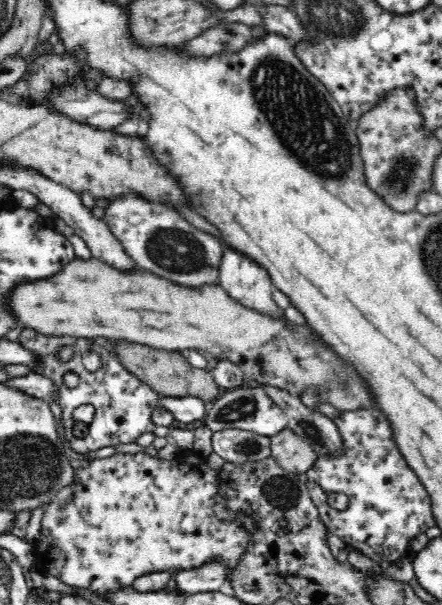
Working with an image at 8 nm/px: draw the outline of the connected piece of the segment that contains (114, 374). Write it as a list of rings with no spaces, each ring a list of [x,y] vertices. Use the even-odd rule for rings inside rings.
[[[24,330],[19,342],[36,351],[36,353],[40,353],[40,355],[58,353],[60,348],[64,348],[64,346],[70,346],[72,350],[76,350],[76,354],[68,362],[59,364],[55,360],[46,360],[46,364],[41,370],[46,376],[53,378],[54,382],[60,384],[61,399],[56,408],[59,412],[63,435],[74,451],[88,453],[100,450],[100,448],[106,448],[106,446],[114,447],[116,444],[130,444],[130,442],[135,442],[142,434],[152,433],[155,430],[156,426],[151,420],[151,414],[156,407],[156,399],[154,399],[156,393],[148,385],[138,381],[128,371],[123,370],[113,354],[109,353],[103,346],[95,345],[91,340],[87,339],[32,334],[32,330]],[[91,351],[95,351],[101,357],[100,369],[94,370],[94,372],[86,370],[80,356]],[[66,374],[76,374],[78,376],[78,385],[74,386],[74,388],[63,385],[62,377],[66,376]],[[82,404],[92,404],[95,408],[95,415],[93,422],[88,424],[86,434],[74,436],[76,420],[72,417],[72,412]]]

